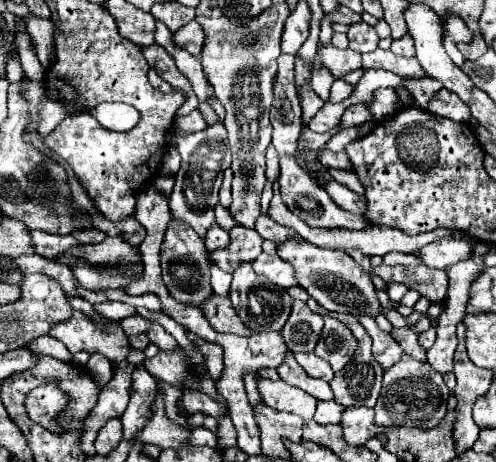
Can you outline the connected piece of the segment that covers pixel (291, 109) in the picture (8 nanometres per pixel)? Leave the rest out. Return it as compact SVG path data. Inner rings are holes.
M281 53L277 59L279 71L275 81L275 101L273 101L273 147L279 155L291 155L297 149L297 139L301 135L301 103L295 89L295 57Z

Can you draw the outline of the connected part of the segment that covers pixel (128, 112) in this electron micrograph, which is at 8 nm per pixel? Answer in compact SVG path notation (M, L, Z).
M103 103L95 111L91 111L91 115L95 115L95 119L111 131L129 131L141 119L135 107L123 103Z

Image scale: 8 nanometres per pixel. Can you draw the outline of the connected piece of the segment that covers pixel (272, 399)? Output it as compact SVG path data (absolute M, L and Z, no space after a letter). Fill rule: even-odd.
M259 379L259 391L263 391L263 403L275 411L299 415L303 421L309 421L315 415L317 399L297 387L283 381L275 383L271 379Z

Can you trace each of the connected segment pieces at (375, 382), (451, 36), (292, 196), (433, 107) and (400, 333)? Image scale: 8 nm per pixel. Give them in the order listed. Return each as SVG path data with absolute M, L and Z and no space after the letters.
M331 313L335 319L339 319L341 323L345 323L353 335L357 337L359 341L359 347L355 351L355 359L351 359L351 363L335 373L333 381L329 383L333 393L335 393L335 401L341 403L343 407L375 407L375 401L379 397L379 391L381 391L381 381L383 381L383 369L375 363L373 355L371 355L371 337L369 333L363 329L363 325L359 323L359 319L355 315L349 315L349 313Z
M457 15L449 17L445 23L443 23L443 29L445 29L445 51L447 55L461 67L461 63L465 61L457 49L457 43L461 39L471 39L473 33L469 31L469 27L463 23L463 19L459 19Z
M280 157L279 191L287 209L291 213L295 213L301 221L305 221L309 227L325 227L325 229L333 229L333 227L365 229L367 227L367 219L363 215L353 215L349 211L343 211L327 195L327 191L323 187L315 185L313 177L295 163L295 157Z
M441 89L431 101L429 101L429 113L439 115L439 117L447 117L453 121L463 121L467 123L469 119L469 111L467 105L461 103L461 99L457 99L457 95L451 95L451 91Z
M405 327L405 329L393 329L391 335L393 335L393 339L401 345L401 349L407 355L415 357L417 361L425 361L425 349L417 343L417 335L409 327Z

